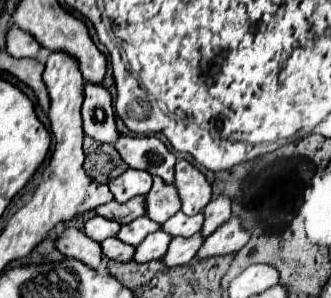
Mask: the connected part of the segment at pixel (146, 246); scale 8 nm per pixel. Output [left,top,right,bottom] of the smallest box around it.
[135,231,173,263]

